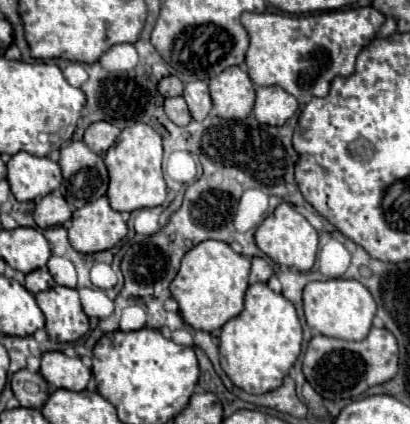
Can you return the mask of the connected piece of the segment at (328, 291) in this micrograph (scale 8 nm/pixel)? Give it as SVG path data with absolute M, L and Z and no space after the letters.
M335 278L335 280L309 282L303 288L303 312L307 326L317 334L341 340L363 340L371 330L377 306L373 296L361 282Z

